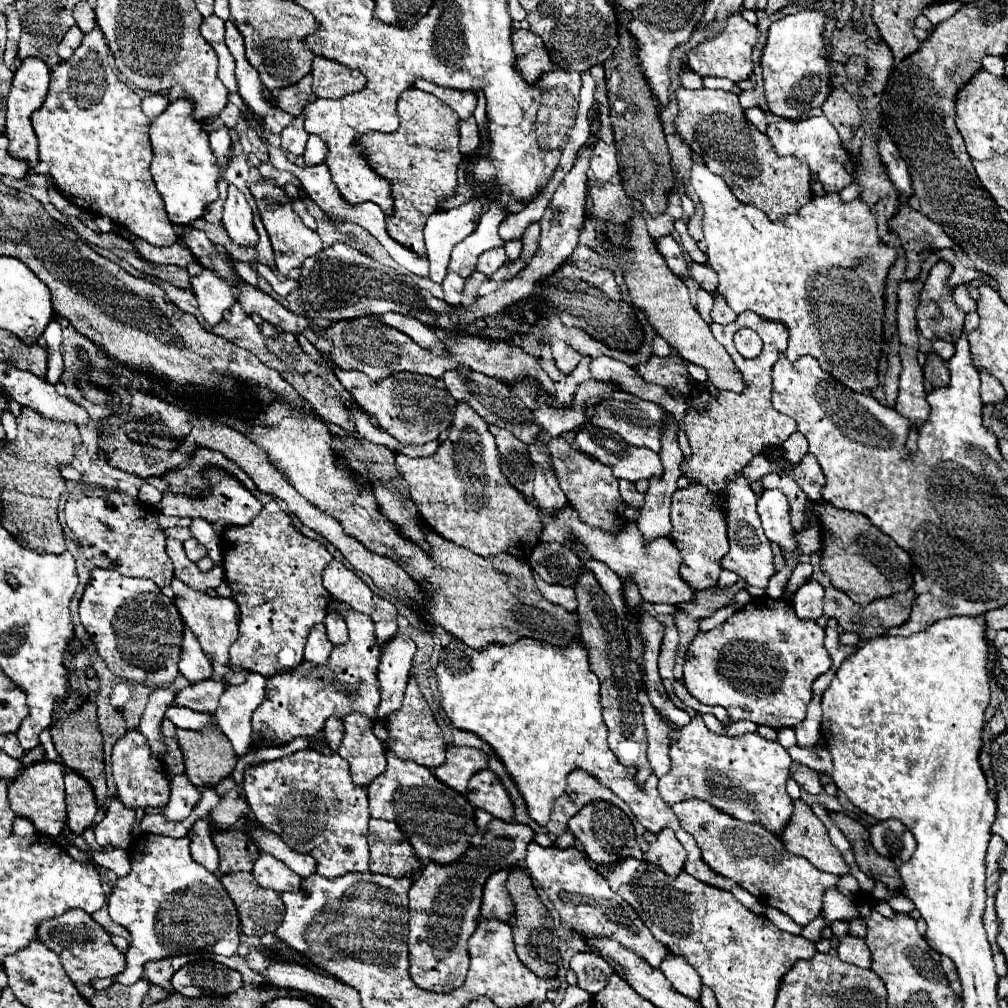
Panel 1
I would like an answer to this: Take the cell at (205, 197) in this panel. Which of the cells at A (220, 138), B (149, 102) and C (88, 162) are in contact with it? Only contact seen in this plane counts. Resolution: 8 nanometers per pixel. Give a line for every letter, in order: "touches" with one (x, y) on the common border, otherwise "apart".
A: touches (214, 152)
B: touches (161, 113)
C: touches (152, 176)

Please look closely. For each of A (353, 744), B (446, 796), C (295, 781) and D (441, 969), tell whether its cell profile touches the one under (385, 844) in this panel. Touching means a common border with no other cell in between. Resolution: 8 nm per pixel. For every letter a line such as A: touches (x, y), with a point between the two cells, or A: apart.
A: apart
B: touches (404, 833)
C: touches (368, 844)
D: touches (418, 871)

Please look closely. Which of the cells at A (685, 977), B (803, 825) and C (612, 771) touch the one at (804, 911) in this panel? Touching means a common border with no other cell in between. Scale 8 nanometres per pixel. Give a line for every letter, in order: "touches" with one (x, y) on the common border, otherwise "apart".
A: apart
B: touches (806, 859)
C: touches (707, 864)

